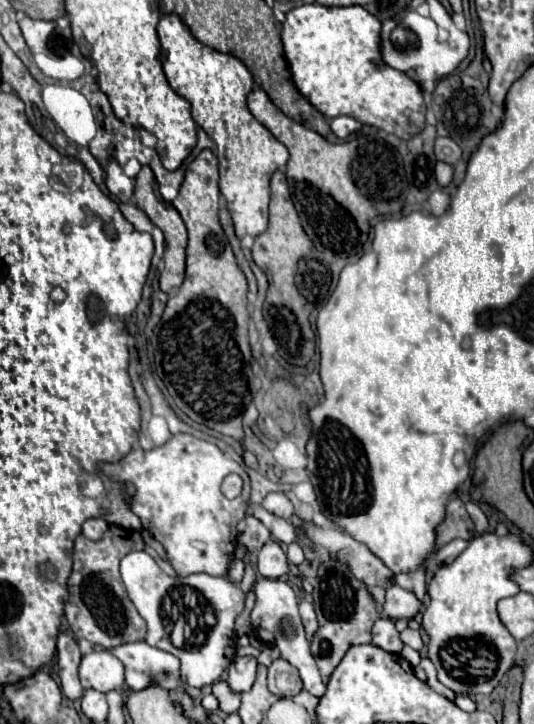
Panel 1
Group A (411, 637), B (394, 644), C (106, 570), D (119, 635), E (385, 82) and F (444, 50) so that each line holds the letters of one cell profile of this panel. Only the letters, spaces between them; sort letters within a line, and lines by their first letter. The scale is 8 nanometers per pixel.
A
B
C D
E
F

